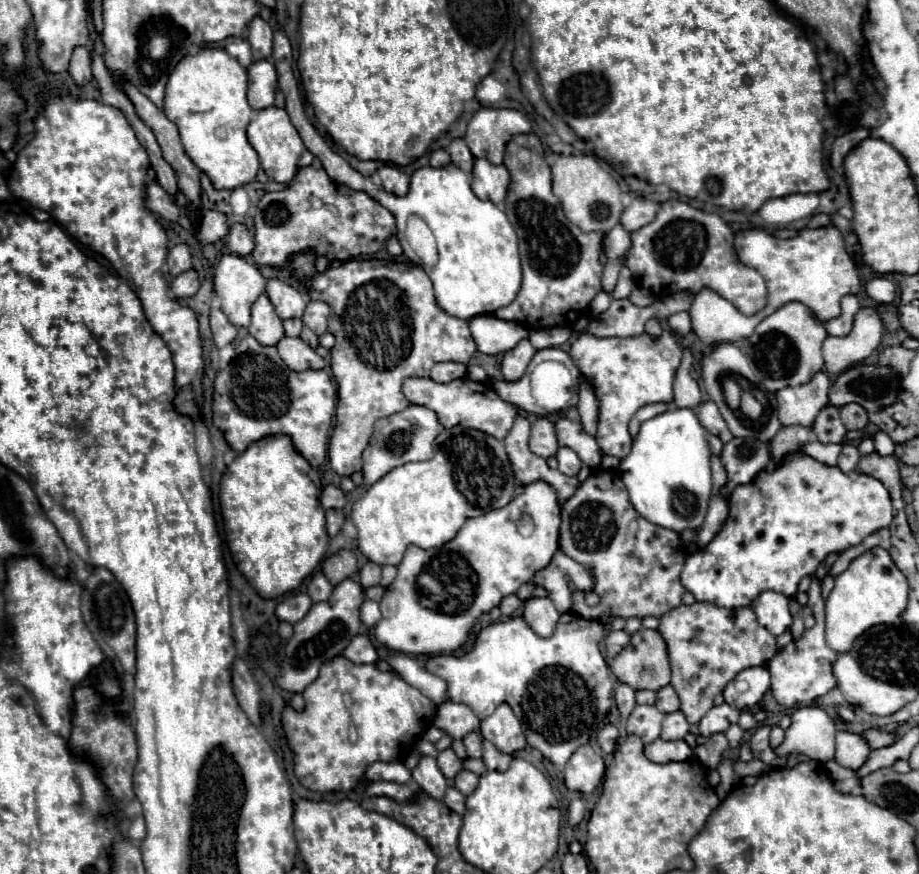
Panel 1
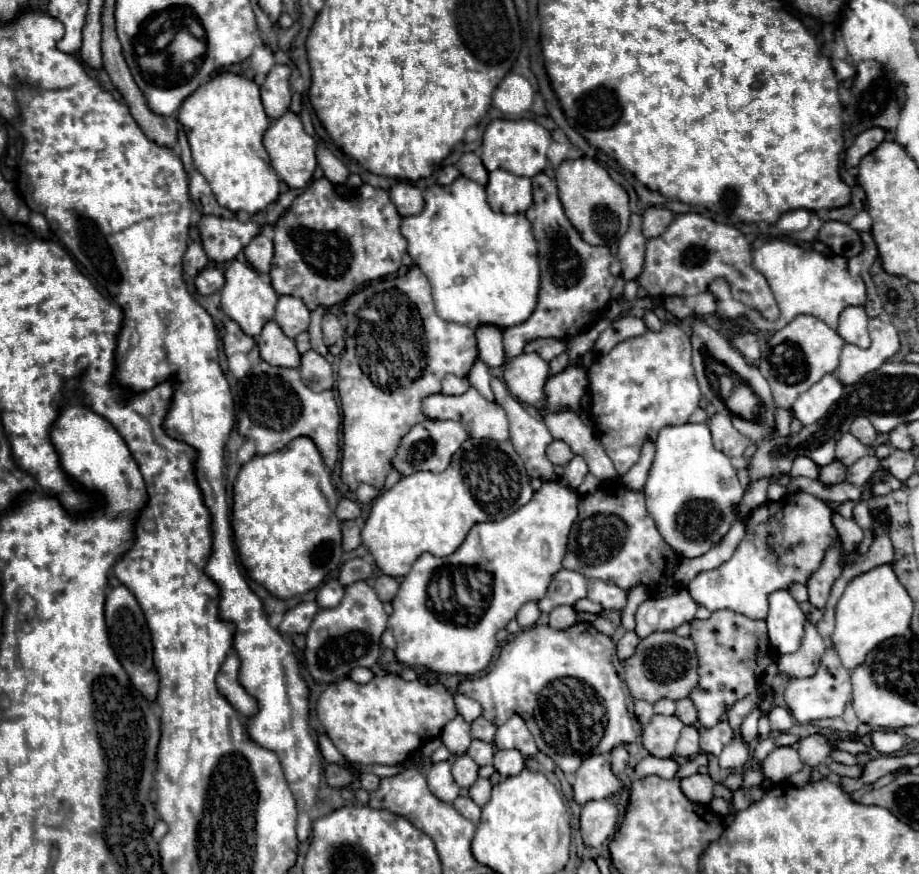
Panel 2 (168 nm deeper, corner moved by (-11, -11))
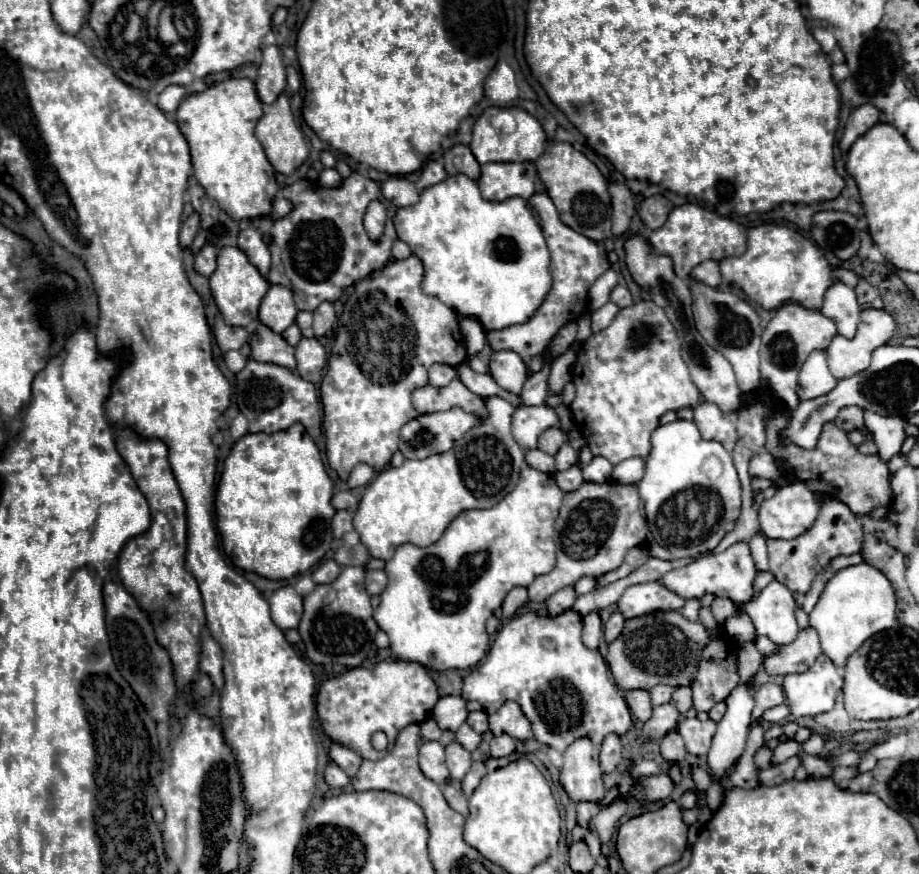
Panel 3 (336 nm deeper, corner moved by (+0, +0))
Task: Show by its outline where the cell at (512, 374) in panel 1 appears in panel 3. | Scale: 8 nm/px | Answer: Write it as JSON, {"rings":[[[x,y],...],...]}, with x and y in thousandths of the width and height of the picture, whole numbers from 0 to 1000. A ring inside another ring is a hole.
{"rings":[[[543,400],[534,405],[532,428],[547,446],[565,451],[573,435],[573,419],[565,410],[565,405],[556,400]]]}

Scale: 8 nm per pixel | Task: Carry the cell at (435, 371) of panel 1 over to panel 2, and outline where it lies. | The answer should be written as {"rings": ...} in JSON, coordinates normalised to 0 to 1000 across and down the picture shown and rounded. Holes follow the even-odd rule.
{"rings":[[[485,429],[481,436],[481,450],[483,452],[503,452],[511,445],[511,436],[507,431],[496,431],[496,429]]]}

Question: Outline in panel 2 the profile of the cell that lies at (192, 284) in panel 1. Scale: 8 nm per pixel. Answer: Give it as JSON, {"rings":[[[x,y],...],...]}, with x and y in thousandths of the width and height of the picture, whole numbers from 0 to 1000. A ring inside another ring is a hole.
{"rings":[[[224,305],[222,310],[218,310],[213,315],[211,326],[213,326],[213,333],[218,338],[231,338],[233,333],[237,333],[244,326],[244,315],[235,305]]]}

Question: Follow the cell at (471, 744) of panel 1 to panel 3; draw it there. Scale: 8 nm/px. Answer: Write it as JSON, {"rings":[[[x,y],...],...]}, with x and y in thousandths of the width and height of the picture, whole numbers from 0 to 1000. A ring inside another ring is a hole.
{"rings":[[[504,828],[504,831],[495,838],[495,847],[497,847],[504,856],[508,856],[510,860],[515,860],[515,858],[521,854],[523,842],[521,842],[510,828]]]}

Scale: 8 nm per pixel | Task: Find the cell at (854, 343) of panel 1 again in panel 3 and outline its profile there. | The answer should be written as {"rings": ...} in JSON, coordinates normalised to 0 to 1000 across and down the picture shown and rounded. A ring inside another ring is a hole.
{"rings":[[[939,355],[930,387],[922,389],[917,384],[909,384],[909,389],[898,400],[904,428],[911,435],[917,435],[917,432],[924,432],[924,430],[928,430],[933,426],[943,423],[946,416],[948,416],[950,400],[956,398],[956,396],[961,396],[961,394],[965,394],[972,382],[974,382],[974,366],[972,366],[972,362],[967,357],[963,357],[963,355]]]}

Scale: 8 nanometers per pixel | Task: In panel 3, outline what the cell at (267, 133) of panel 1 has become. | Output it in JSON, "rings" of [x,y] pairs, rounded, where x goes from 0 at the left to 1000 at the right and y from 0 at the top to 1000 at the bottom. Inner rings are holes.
{"rings":[[[306,108],[304,114],[299,114],[299,119],[288,121],[288,130],[280,140],[277,156],[284,162],[295,190],[306,199],[321,197],[336,178],[336,165],[332,162],[332,167],[330,167],[330,151],[325,149],[325,144],[319,137],[319,128],[314,124],[314,110],[312,108]]]}

